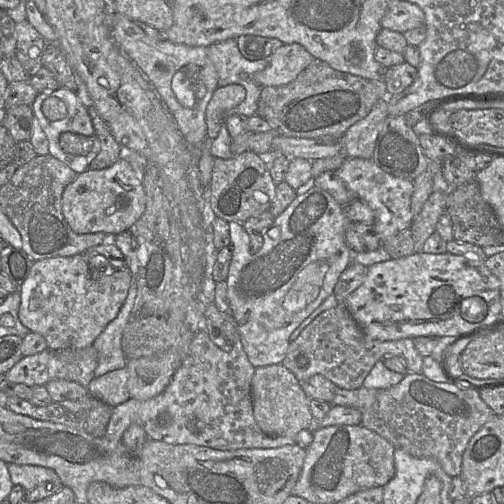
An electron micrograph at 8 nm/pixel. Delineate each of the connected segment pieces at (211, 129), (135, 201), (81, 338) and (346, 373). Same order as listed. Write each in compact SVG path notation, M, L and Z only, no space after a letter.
M229 84L215 89L206 108L207 136L209 140L213 140L218 136L224 113L242 103L245 96L246 91L239 84Z
M119 158L110 167L88 169L66 186L62 194L62 213L77 234L102 232L115 236L132 228L146 207L146 193L132 165Z
M82 254L65 257L52 257L34 261L26 280L19 287L21 304L19 308L19 319L30 331L42 335L48 349L82 349L93 345L95 339L103 332L105 327L119 313L132 281L129 270L116 270L111 275L102 275L98 279L92 277L92 273L101 273L104 265L96 266L92 262L90 268L88 261L84 260Z
M339 303L318 315L302 330L289 344L281 364L291 371L299 382L320 374L338 388L355 390L362 387L377 361L391 356L399 357L408 373L422 373L423 357L416 350L412 338L387 341L371 339L363 332L344 303Z

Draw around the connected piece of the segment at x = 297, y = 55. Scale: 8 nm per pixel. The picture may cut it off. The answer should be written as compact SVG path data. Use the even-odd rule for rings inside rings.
M283 44L274 51L267 67L252 76L260 87L292 82L315 58L300 44Z

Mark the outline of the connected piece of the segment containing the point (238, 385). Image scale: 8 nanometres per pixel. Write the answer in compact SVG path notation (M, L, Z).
M198 330L164 391L148 400L130 397L112 407L104 437L111 441L122 441L126 429L136 423L145 430L148 439L168 444L194 444L222 451L269 449L297 444L296 437L271 437L257 425L251 394L255 369L244 351L240 335L235 336L232 349L225 352L211 341L207 331Z

